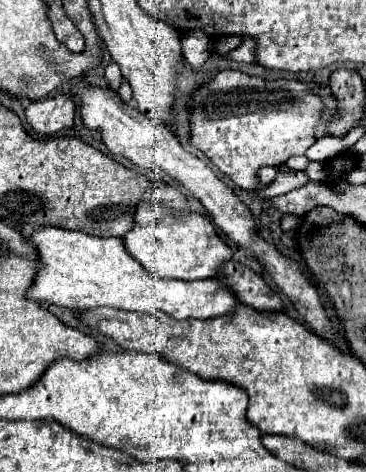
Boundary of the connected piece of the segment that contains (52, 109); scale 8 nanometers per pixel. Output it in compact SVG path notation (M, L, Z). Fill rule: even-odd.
M52 95L42 101L32 101L26 107L26 119L36 133L54 135L62 129L72 127L76 115L76 103L70 95Z

